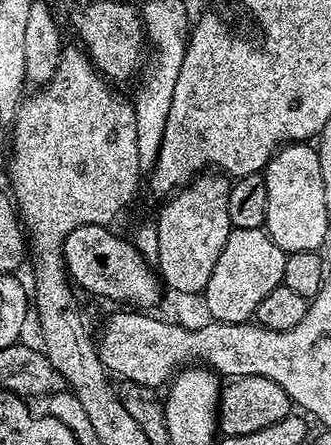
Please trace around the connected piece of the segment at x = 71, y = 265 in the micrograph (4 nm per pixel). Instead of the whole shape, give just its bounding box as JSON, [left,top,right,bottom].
[63,225,161,311]

